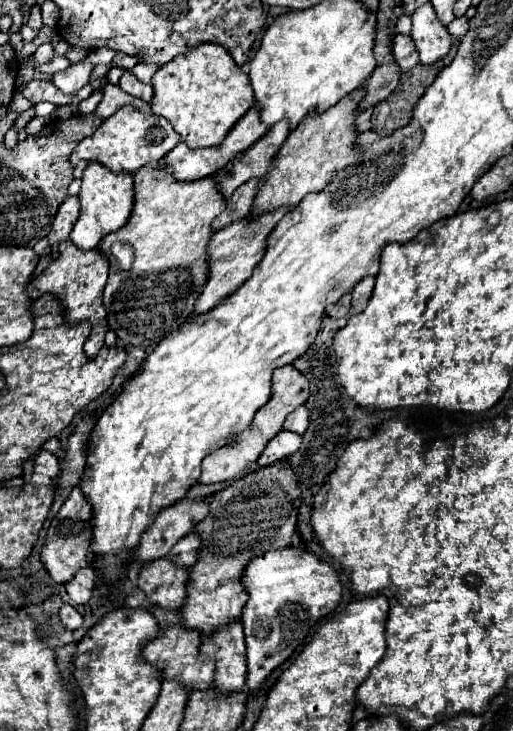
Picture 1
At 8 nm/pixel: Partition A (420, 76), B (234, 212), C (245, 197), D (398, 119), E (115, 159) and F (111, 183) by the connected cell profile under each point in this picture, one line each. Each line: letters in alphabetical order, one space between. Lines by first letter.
A D
B C
E
F

